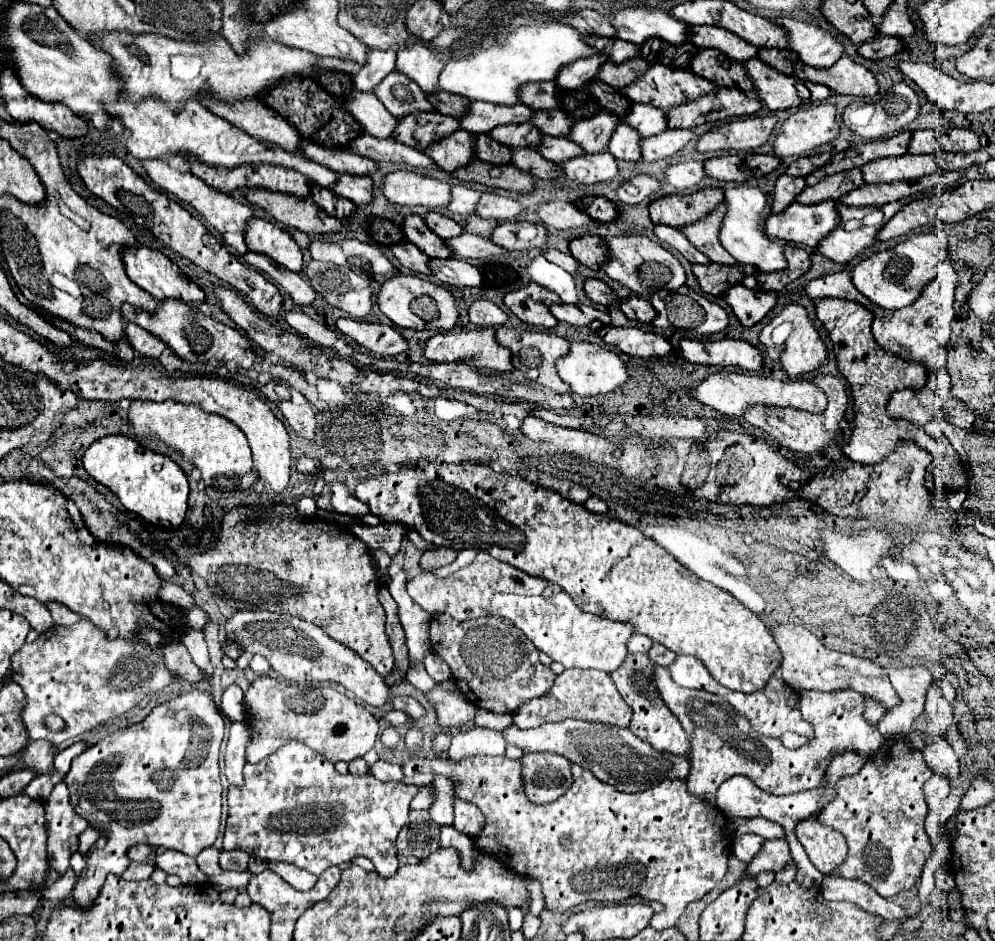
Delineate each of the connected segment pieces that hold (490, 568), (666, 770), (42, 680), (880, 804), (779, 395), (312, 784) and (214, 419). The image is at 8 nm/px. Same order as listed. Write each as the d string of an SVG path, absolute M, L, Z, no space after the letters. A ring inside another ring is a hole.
M479 552L477 558L469 566L457 570L455 574L451 574L447 578L435 578L431 572L417 574L415 578L411 578L407 582L407 592L431 616L451 614L455 620L473 620L473 618L481 618L481 616L489 614L491 598L495 594L503 592L503 594L539 596L545 586L547 586L547 582L543 578L529 576L529 574L521 572L519 568L513 568L513 566L493 558L489 552Z
M563 720L543 724L539 728L523 730L515 724L505 728L503 738L507 744L519 746L523 752L553 752L569 758L573 764L581 764L593 772L595 778L617 786L623 792L637 792L657 786L663 780L685 780L689 774L689 760L673 754L661 754L653 750L645 740L637 738L629 728L585 722L585 720Z
M81 618L73 626L53 626L45 634L41 634L33 644L25 644L15 656L13 666L15 670L13 680L25 690L27 706L25 706L25 724L29 730L31 740L51 740L55 746L75 738L105 720L129 712L133 706L139 704L145 696L153 694L155 690L167 686L173 680L173 674L167 670L163 662L163 652L159 648L149 646L133 646L121 640L107 640L101 630L97 630L87 618ZM49 714L57 714L65 720L65 730L49 730L45 726L45 718Z
M899 738L885 740L861 772L843 778L837 784L837 798L817 816L819 824L841 832L849 846L845 862L829 876L861 880L883 898L893 898L901 890L915 886L931 856L931 840L925 832L927 802L923 794L923 784L931 776L933 772L923 754L911 750Z
M717 372L703 380L703 384L693 392L693 396L701 402L711 406L713 410L741 418L745 416L747 408L753 406L771 406L771 408L797 408L807 410L811 414L823 414L827 408L827 398L821 388L817 388L809 380L795 380L795 382L781 382L775 378L765 378L759 374L743 374L743 372Z
M287 740L277 752L259 764L245 766L245 786L229 786L229 818L225 826L223 850L241 850L263 862L279 860L303 868L319 876L329 866L351 864L355 856L365 856L375 864L379 876L389 878L397 872L395 840L407 822L409 802L417 796L419 788L403 782L381 782L371 774L353 776L339 774L335 766L319 752L307 748L297 740Z
M133 400L127 416L133 426L135 438L157 438L159 442L187 456L199 468L209 498L227 498L233 492L251 488L257 480L257 476L253 474L253 460L247 438L227 418L203 414L203 410L199 410L197 406L175 404L171 400Z

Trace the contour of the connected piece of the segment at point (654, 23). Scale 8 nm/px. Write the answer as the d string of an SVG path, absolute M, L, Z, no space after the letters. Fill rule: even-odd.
M625 8L615 12L615 16L611 18L611 24L615 24L615 28L621 34L625 34L625 36L619 34L619 38L633 42L637 46L641 46L649 38L661 38L673 46L681 46L687 42L685 22L673 18L663 10ZM629 32L639 32L639 34L629 36Z

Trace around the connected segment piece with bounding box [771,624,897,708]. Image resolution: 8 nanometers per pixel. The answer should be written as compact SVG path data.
M781 624L771 628L771 636L775 638L779 650L781 650L781 666L779 666L779 674L781 678L791 684L797 690L821 690L821 692L837 692L837 690L857 690L863 696L869 696L877 702L881 702L883 706L895 706L897 704L897 694L887 678L887 672L883 668L879 668L877 664L863 660L863 658L855 658L849 654L841 654L841 652L831 652L827 650L813 632L809 632L803 626L797 624Z

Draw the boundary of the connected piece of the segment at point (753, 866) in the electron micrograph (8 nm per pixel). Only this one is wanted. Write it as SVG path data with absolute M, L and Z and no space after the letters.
M783 838L779 840L765 840L761 852L751 860L751 864L747 866L747 872L749 874L759 874L759 872L765 872L765 870L771 870L771 872L779 872L785 862L791 860L791 854L789 854L789 846Z

